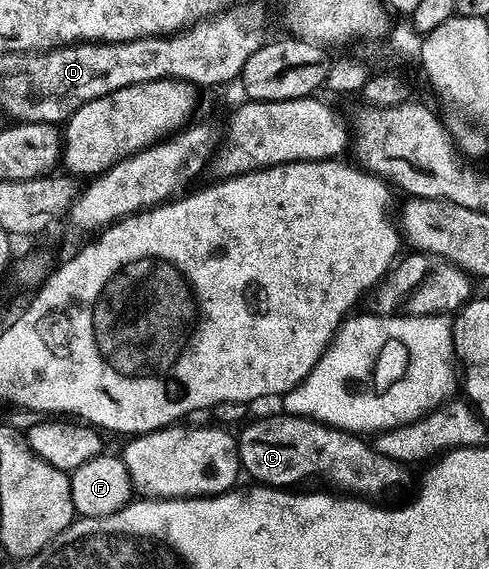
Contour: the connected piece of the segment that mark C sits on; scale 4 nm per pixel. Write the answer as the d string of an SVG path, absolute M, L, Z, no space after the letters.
M286 414L281 416L260 416L258 418L252 419L250 422L244 423L242 427L238 429L237 439L239 441L239 466L244 473L247 472L252 476L254 483L259 486L270 486L272 488L287 488L288 486L295 486L298 480L307 480L310 476L328 476L335 484L340 484L340 489L348 490L353 494L362 494L367 498L375 498L380 494L385 494L385 486L391 487L392 490L398 489L400 484L397 482L397 478L405 478L405 468L404 465L400 464L398 460L390 460L377 454L374 447L371 447L368 443L367 445L361 441L361 439L356 433L346 432L340 428L331 428L328 424L323 424L320 420L312 420L310 416L288 416Z

